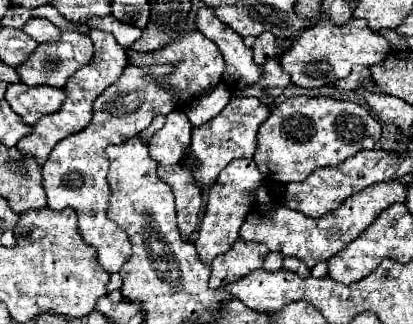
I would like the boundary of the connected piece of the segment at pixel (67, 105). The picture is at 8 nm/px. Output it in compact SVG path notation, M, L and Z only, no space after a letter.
M90 30L90 38L92 38L92 42L94 42L94 58L92 58L84 68L80 68L80 70L68 80L68 84L64 86L66 100L64 100L62 108L60 108L58 112L54 112L54 114L44 116L42 120L38 120L38 122L32 126L32 134L24 136L24 140L20 140L20 144L16 144L18 150L24 150L28 156L34 156L34 160L36 160L40 166L44 166L48 154L52 152L52 148L54 148L60 140L64 140L64 138L80 132L82 128L86 128L86 126L90 124L94 100L96 100L112 82L116 82L116 78L120 78L124 66L128 64L126 50L114 40L112 34L102 32L102 30Z

